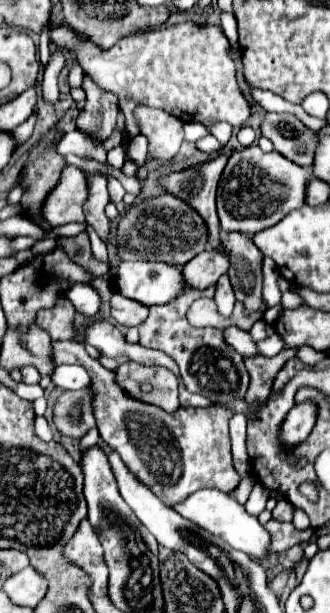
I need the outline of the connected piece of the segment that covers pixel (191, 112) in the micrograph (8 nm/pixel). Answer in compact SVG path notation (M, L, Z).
M186 21L186 23L170 25L166 29L156 29L150 33L124 37L108 51L100 51L90 41L80 41L78 35L66 27L50 27L50 41L58 45L60 49L76 51L82 69L90 73L90 77L94 77L94 81L102 89L112 91L118 97L120 109L124 113L124 135L128 139L132 139L132 111L136 105L156 107L156 109L168 111L170 115L176 115L182 121L194 121L206 127L226 121L232 127L240 129L252 117L252 107L236 81L236 63L230 55L230 43L216 25L202 25L196 21Z

